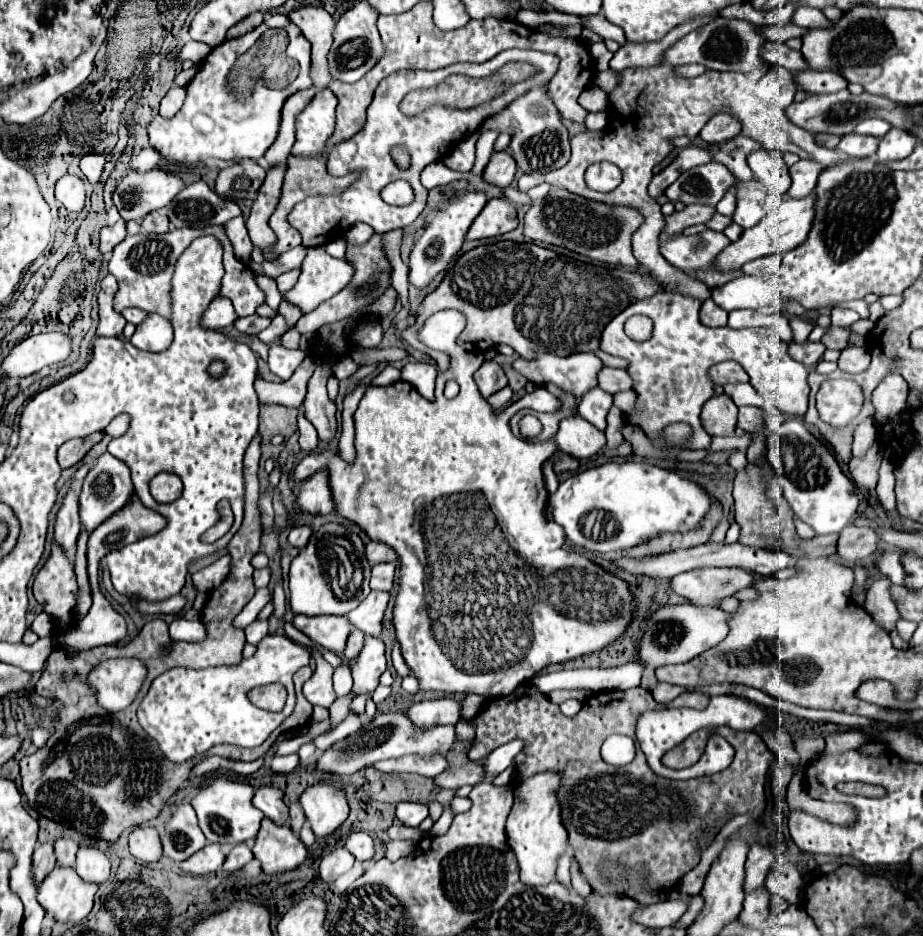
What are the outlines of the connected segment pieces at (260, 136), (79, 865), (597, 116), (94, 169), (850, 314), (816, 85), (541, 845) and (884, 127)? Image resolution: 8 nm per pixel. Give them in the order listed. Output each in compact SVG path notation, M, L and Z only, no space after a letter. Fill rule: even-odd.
M284 17L282 27L290 35L290 57L300 63L298 79L280 91L258 85L258 89L250 95L250 99L244 99L244 101L228 91L226 77L228 77L228 71L232 69L236 57L242 55L244 51L248 51L260 39L260 35L266 31L266 27L268 27L268 23L262 23L252 33L246 33L232 41L224 41L222 45L212 49L212 53L200 63L196 77L186 85L186 101L184 101L184 107L178 111L178 115L174 119L164 119L158 115L150 123L148 135L150 135L150 143L156 151L160 151L164 157L178 161L178 163L198 163L198 161L206 161L210 157L226 159L226 161L228 159L258 161L266 153L266 149L274 143L274 139L278 135L280 113L282 113L284 101L292 93L312 87L310 41L300 33L300 29L288 17Z
M82 847L78 849L74 869L86 883L100 885L110 877L110 859L96 847Z
M590 113L586 119L586 129L590 131L598 131L604 129L608 125L608 115L606 113Z
M86 155L86 157L82 157L80 169L82 169L84 177L86 177L92 185L98 183L98 179L100 179L100 175L102 175L102 169L104 169L104 163L106 163L106 157L104 157L104 155Z
M832 309L832 325L838 325L838 327L850 327L852 323L856 323L860 317L856 311L850 311L850 309Z
M812 69L796 73L796 83L800 85L800 89L808 93L834 93L834 91L846 89L848 85L844 77L838 77L838 73L812 71Z
M538 773L514 787L514 805L506 821L508 845L520 865L520 881L526 885L548 885L556 879L558 859L566 851L568 833L560 821L560 805L556 789L560 785L558 773Z
M866 119L864 123L860 123L854 133L862 133L862 135L874 135L874 137L884 137L884 133L890 129L890 125L882 119Z

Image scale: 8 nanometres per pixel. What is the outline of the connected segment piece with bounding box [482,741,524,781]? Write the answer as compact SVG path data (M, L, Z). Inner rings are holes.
M510 741L498 749L494 749L484 761L482 761L482 769L484 769L484 781L492 781L498 773L502 773L512 759L522 751L524 743L522 741Z

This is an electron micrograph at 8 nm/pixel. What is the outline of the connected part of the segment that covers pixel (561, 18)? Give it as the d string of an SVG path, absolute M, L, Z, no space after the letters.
M520 10L515 18L518 23L535 29L542 24L552 23L556 25L581 25L583 21L580 17L575 15L569 15L560 13L557 11L534 11L534 10Z

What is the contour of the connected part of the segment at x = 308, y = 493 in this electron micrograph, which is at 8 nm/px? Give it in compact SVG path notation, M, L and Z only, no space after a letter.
M318 471L302 483L298 493L298 503L302 511L312 515L326 515L334 511L334 499L326 471Z

